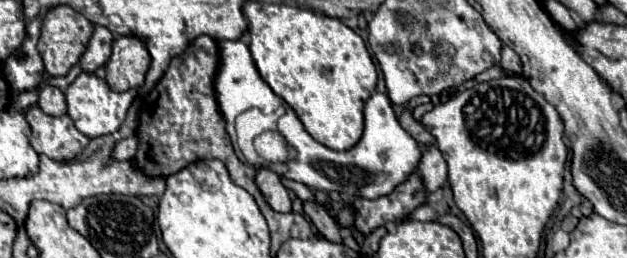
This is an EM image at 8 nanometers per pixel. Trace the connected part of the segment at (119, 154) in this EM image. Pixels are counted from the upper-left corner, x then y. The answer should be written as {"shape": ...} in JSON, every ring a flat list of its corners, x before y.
{"shape":[[131,136,131,138,115,142,115,146,111,150,111,158,115,158,115,160,131,160,135,156,135,150,137,150,137,138]]}

